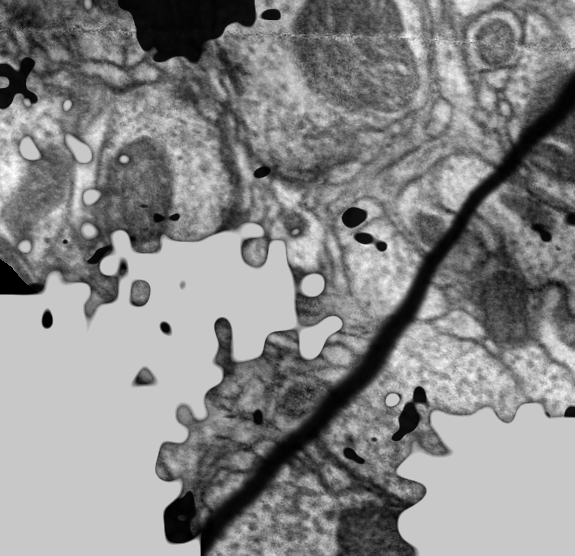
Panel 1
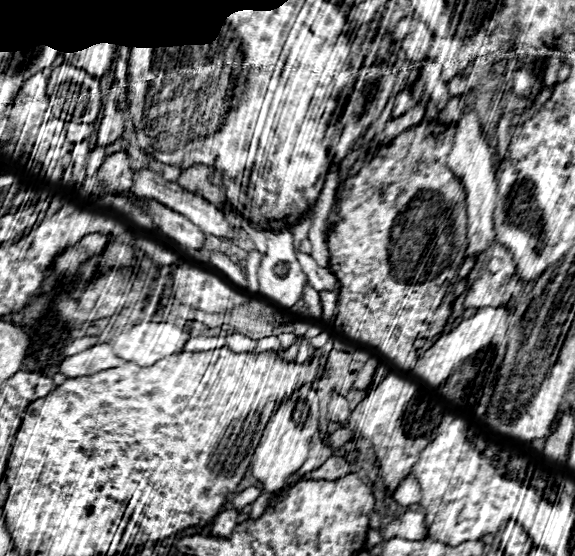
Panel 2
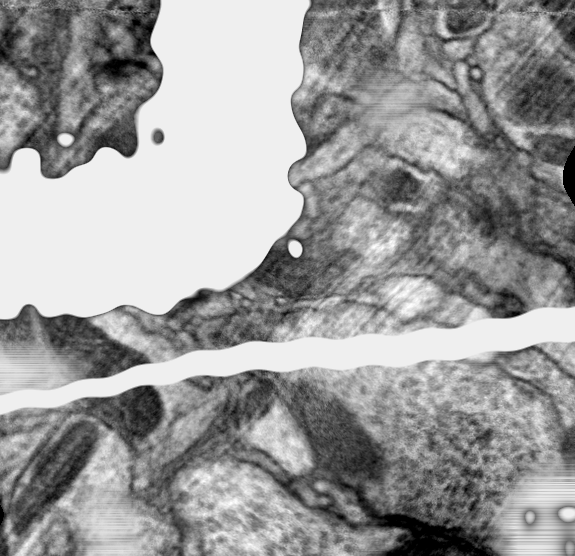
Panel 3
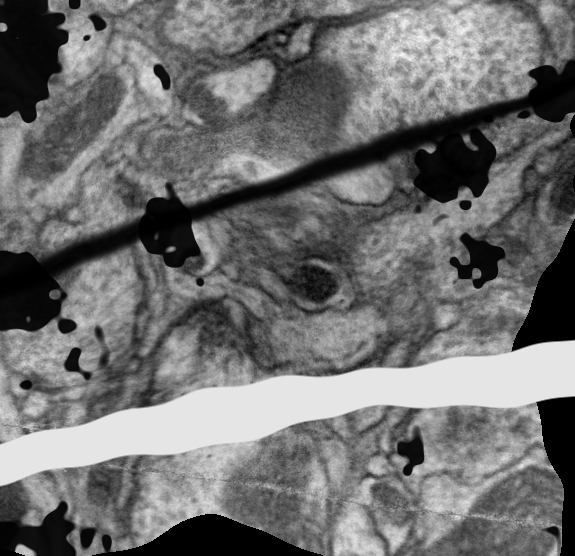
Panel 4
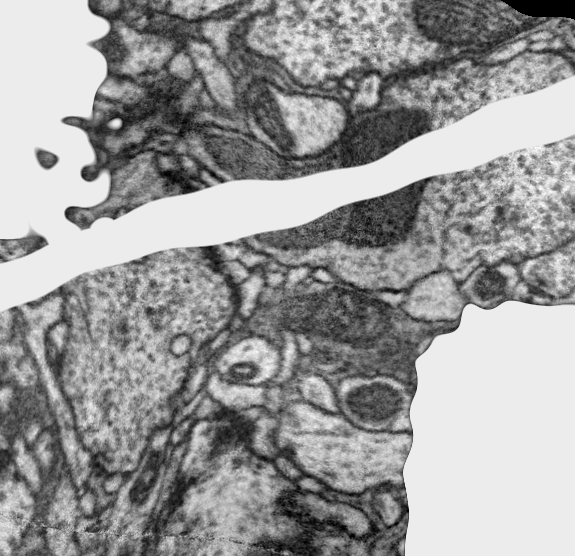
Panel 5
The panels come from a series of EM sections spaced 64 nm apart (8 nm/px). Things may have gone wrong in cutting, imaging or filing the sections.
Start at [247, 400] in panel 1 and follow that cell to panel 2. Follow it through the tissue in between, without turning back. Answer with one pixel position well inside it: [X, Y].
[337, 409]

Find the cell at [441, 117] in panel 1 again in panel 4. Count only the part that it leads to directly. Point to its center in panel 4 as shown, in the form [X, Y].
[361, 416]

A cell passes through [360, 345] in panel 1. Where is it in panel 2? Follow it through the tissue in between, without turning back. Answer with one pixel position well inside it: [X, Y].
[272, 342]

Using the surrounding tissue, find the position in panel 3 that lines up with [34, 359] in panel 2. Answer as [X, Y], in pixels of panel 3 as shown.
[518, 307]

